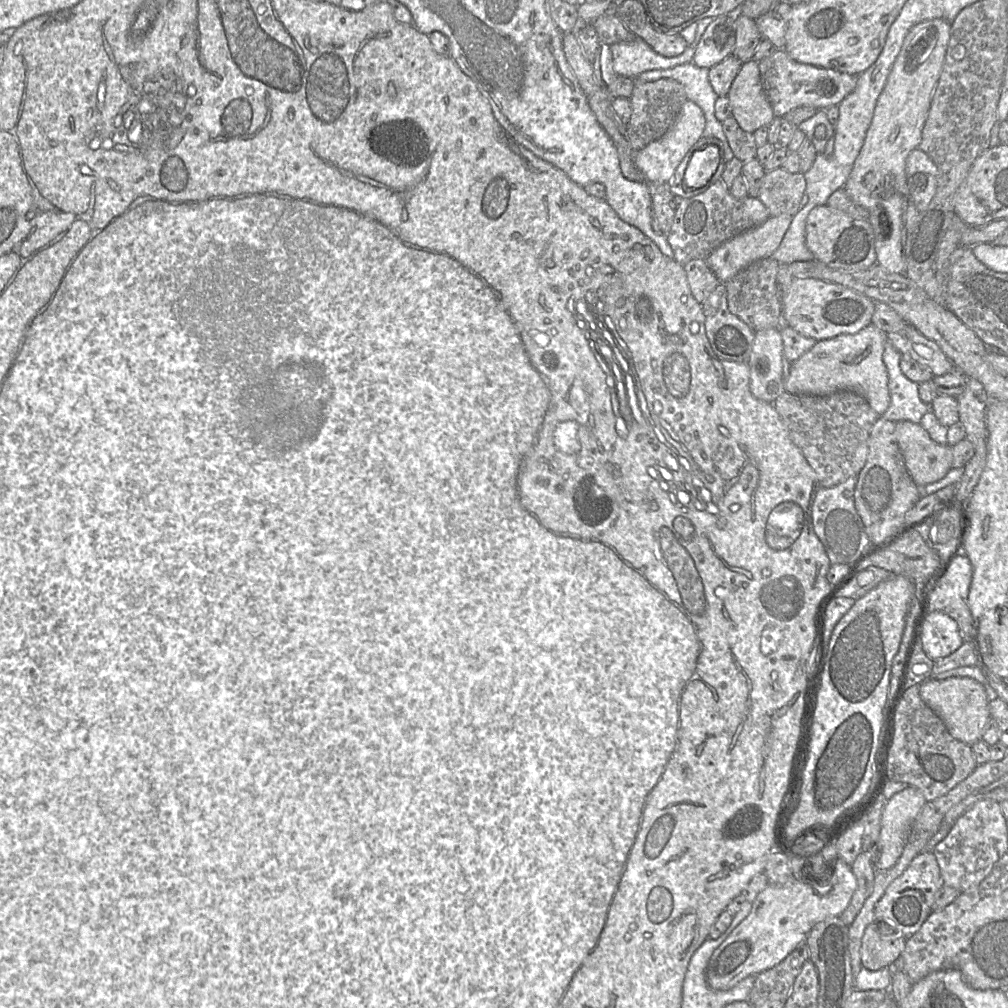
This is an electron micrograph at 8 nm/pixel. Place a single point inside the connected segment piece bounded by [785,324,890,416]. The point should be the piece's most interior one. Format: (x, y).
(854, 362)

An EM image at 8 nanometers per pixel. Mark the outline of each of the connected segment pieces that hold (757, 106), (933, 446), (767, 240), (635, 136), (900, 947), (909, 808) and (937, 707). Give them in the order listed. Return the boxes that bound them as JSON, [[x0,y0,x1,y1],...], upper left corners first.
[[727,58,775,133],[895,421,952,488],[705,214,792,283],[625,78,687,150],[861,920,906,971],[876,786,925,872],[920,677,990,746]]

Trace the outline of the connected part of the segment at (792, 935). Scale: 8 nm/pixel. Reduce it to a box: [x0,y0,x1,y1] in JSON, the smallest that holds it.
[707,859,857,991]

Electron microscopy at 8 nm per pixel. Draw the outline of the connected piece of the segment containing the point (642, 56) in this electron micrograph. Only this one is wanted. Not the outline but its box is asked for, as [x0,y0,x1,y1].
[610,37,696,78]

